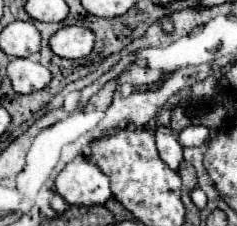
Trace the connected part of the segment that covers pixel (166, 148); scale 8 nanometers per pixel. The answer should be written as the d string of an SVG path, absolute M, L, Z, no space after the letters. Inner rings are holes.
M159 125L159 127L155 129L155 139L157 139L159 157L161 157L171 169L177 171L179 163L183 161L183 149L181 149L181 145L177 143L177 135L175 135L169 127Z

